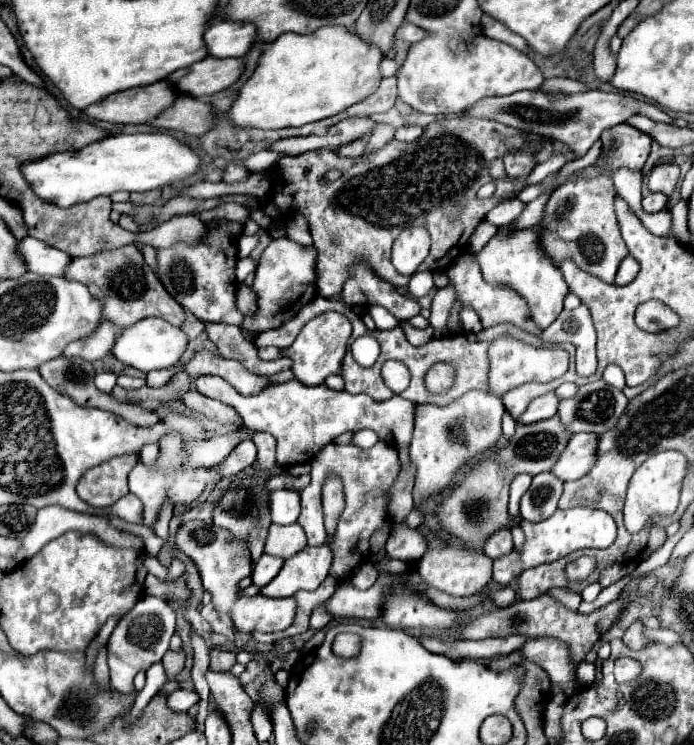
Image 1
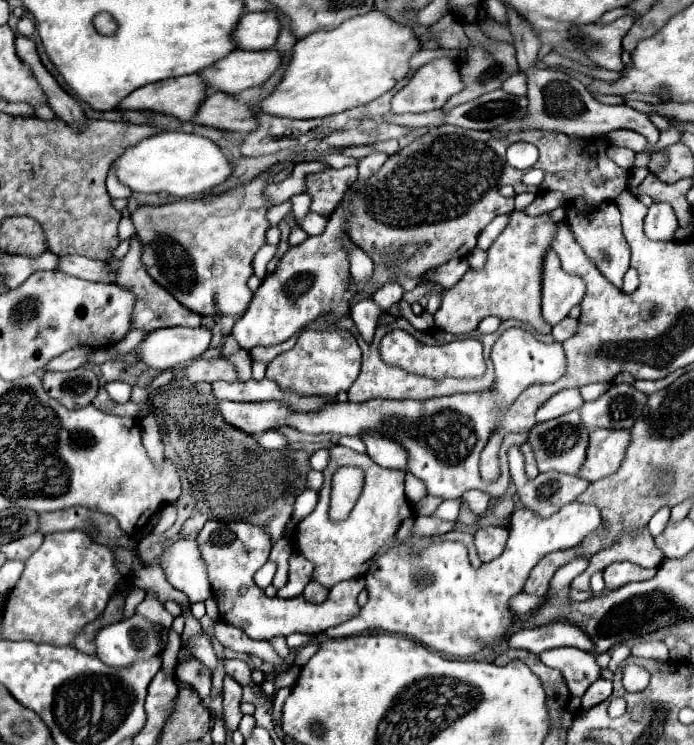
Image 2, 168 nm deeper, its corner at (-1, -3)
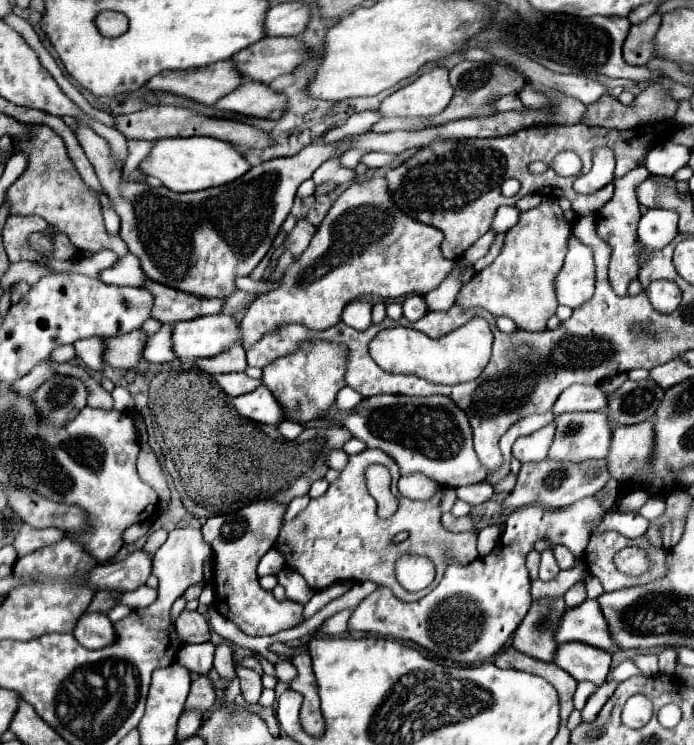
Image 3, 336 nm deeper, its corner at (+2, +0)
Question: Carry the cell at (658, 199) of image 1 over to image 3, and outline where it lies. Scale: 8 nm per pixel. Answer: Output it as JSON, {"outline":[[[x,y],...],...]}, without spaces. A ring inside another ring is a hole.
{"outline":[[[648,209],[638,223],[638,239],[648,249],[662,249],[678,235],[678,213],[668,209]]]}

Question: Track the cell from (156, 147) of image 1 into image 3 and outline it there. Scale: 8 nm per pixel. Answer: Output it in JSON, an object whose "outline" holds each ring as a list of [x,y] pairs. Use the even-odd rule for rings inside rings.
{"outline":[[[180,137],[180,139],[158,139],[150,155],[140,163],[142,175],[152,175],[162,181],[172,191],[202,191],[210,187],[220,187],[242,177],[250,163],[244,155],[230,143],[214,137]]]}

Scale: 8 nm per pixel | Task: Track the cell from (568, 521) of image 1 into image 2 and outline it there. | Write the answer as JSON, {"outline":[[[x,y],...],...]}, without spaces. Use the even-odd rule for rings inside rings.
{"outline":[[[571,502],[563,506],[557,514],[549,518],[539,518],[527,508],[519,508],[511,514],[509,522],[509,540],[499,558],[493,562],[483,564],[481,568],[471,568],[467,560],[467,550],[459,542],[437,542],[427,552],[421,552],[419,556],[407,556],[407,546],[395,544],[387,554],[373,560],[369,568],[369,580],[365,574],[365,582],[369,588],[369,602],[361,608],[361,612],[351,618],[345,624],[339,624],[335,628],[329,628],[323,632],[325,638],[343,638],[353,636],[363,630],[385,630],[391,634],[403,634],[411,636],[413,640],[421,642],[423,646],[429,646],[437,652],[443,652],[453,658],[469,658],[477,654],[485,644],[497,642],[505,630],[513,624],[513,614],[507,606],[509,598],[519,594],[523,590],[523,584],[531,572],[531,568],[547,554],[557,550],[567,550],[577,546],[583,538],[589,534],[603,534],[605,532],[605,520],[595,506]]]}

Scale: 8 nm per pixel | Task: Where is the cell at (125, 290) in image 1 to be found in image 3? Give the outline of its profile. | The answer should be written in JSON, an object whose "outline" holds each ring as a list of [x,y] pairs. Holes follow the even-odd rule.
{"outline":[[[148,281],[146,287],[150,293],[154,293],[154,309],[150,315],[160,323],[178,323],[178,321],[204,317],[204,315],[216,315],[222,311],[226,301],[216,297],[212,299],[198,297],[154,281]]]}

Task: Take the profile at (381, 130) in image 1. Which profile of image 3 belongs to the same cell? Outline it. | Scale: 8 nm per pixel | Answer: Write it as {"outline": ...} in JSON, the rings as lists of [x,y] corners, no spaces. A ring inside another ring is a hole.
{"outline":[[[372,177],[364,183],[352,185],[336,199],[332,209],[320,223],[316,235],[312,237],[308,249],[302,253],[298,261],[292,263],[288,273],[282,277],[282,285],[276,291],[258,295],[254,303],[246,309],[246,315],[240,323],[244,333],[244,349],[250,349],[254,343],[258,343],[264,337],[264,333],[270,333],[280,323],[282,325],[298,323],[314,331],[324,331],[340,323],[340,313],[344,305],[366,295],[376,295],[382,299],[388,299],[388,297],[398,299],[412,293],[426,295],[428,291],[436,289],[454,267],[454,261],[448,261],[442,255],[440,243],[442,243],[440,229],[412,219],[410,215],[406,215],[402,209],[394,205],[388,193],[386,179]]]}

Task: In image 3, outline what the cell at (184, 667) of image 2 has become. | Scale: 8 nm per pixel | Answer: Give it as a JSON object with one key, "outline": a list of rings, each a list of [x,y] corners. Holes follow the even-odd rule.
{"outline":[[[200,643],[200,645],[184,645],[178,651],[176,661],[198,675],[208,675],[214,661],[214,643]]]}

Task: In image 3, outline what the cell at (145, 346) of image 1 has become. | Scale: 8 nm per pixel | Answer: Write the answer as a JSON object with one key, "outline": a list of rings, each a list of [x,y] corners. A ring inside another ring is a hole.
{"outline":[[[224,313],[180,321],[172,331],[172,345],[178,359],[216,357],[234,343],[242,343],[240,323]]]}

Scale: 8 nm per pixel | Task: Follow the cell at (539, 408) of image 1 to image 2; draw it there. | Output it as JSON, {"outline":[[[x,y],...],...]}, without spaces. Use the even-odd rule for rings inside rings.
{"outline":[[[571,388],[571,390],[559,390],[557,394],[553,394],[547,402],[543,402],[539,408],[537,408],[537,422],[547,422],[555,416],[561,416],[565,412],[571,412],[571,410],[577,410],[579,404],[583,404],[583,398],[579,394],[577,388]]]}

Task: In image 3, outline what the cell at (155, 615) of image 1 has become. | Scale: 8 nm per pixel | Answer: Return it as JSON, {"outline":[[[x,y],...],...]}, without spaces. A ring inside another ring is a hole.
{"outline":[[[84,613],[78,617],[72,635],[86,649],[102,649],[116,639],[114,627],[104,613]]]}

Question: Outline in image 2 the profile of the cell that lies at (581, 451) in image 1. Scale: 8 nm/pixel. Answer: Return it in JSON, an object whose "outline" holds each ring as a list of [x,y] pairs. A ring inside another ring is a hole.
{"outline":[[[593,430],[589,434],[587,456],[577,472],[577,478],[595,482],[615,472],[623,460],[623,452],[629,444],[629,432],[625,430]]]}

